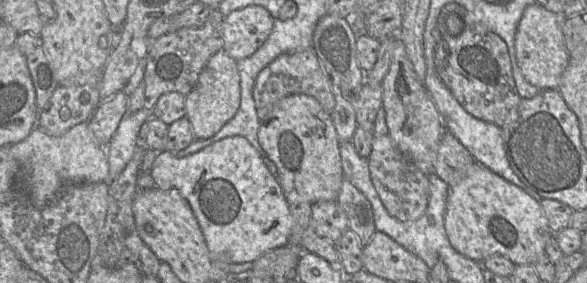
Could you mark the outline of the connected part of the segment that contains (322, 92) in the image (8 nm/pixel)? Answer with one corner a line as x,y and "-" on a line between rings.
312,48
284,53
260,71
253,88
253,98
259,119
261,121
265,119
280,100
294,94
314,97
330,114
335,108
330,79

